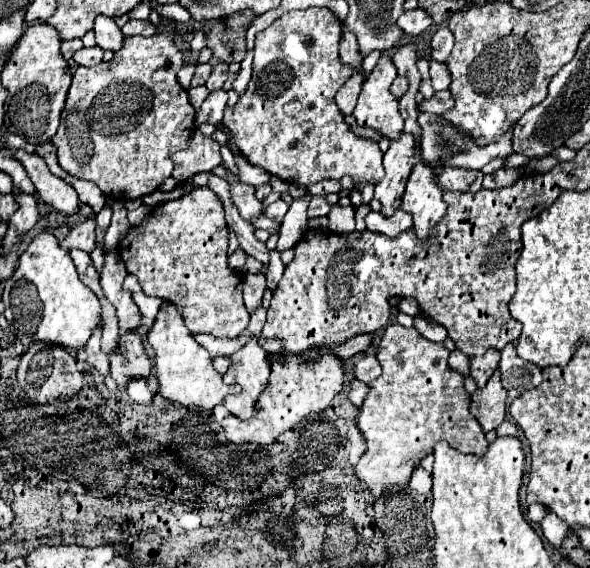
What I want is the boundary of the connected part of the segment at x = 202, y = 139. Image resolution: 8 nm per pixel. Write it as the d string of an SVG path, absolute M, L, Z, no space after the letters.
M196 130L194 136L190 138L190 146L186 150L172 154L172 160L174 160L172 178L176 182L184 184L192 174L210 172L214 166L218 166L222 162L220 144L208 136L202 136Z

